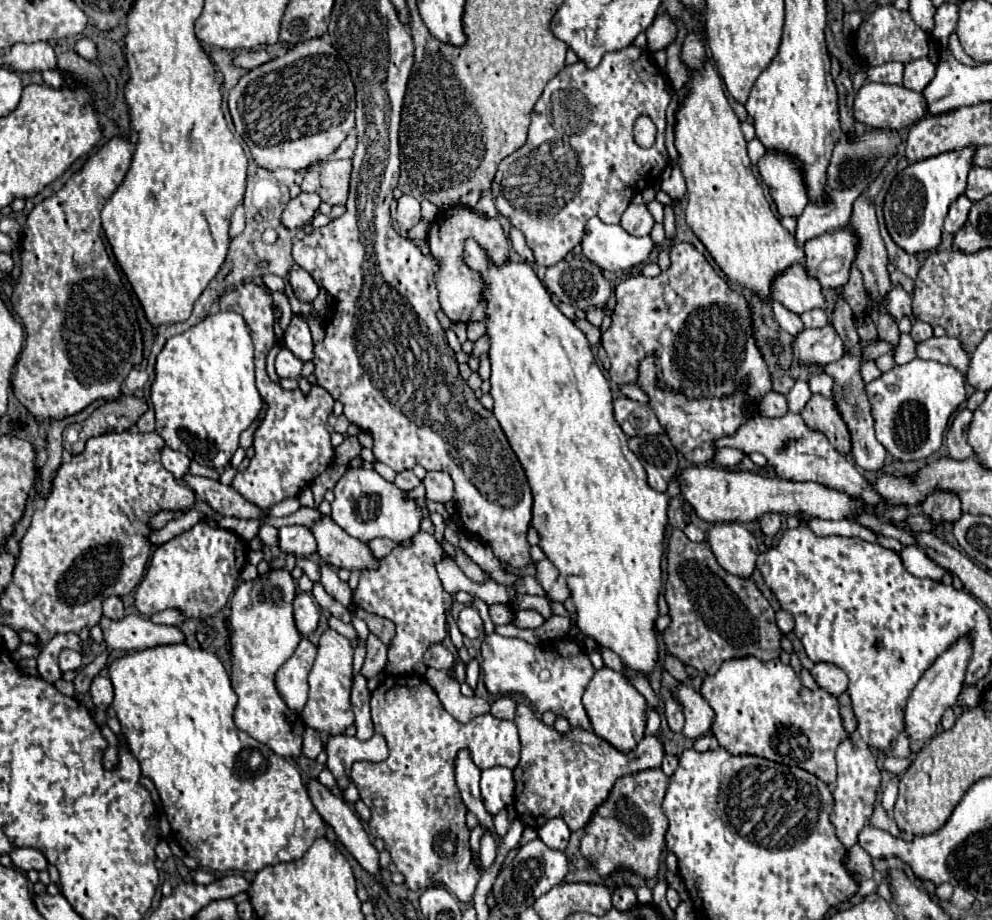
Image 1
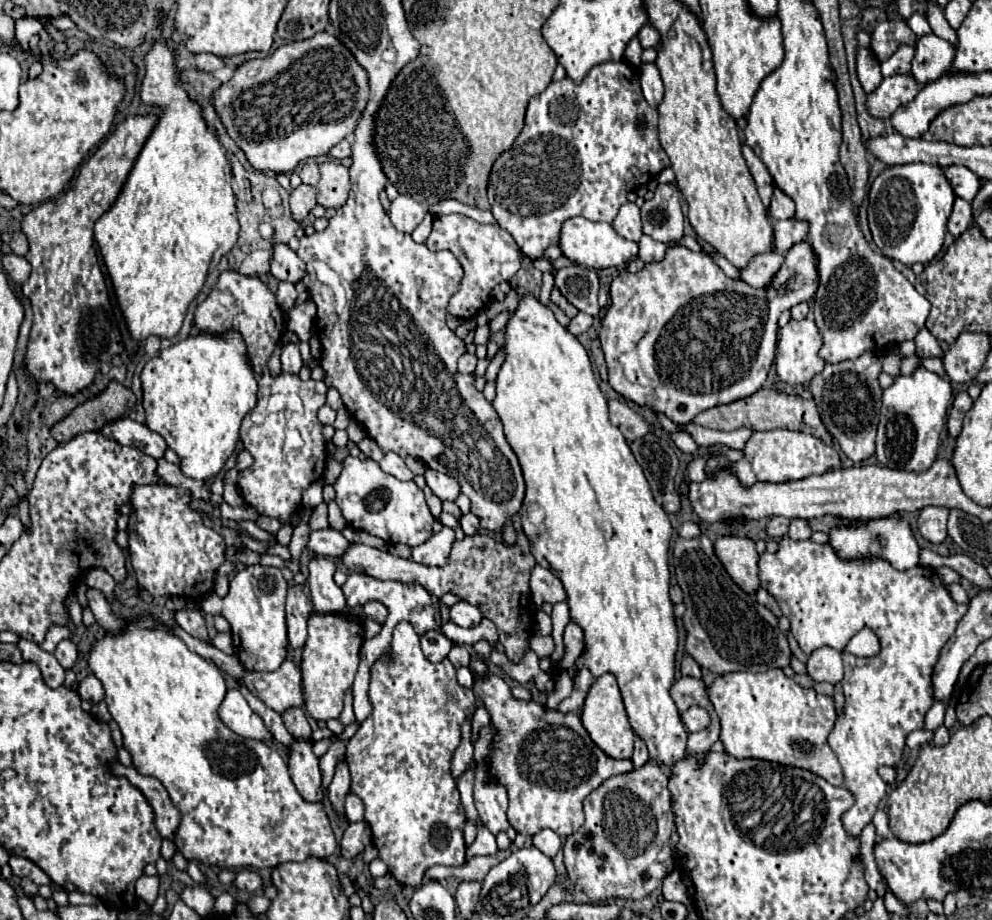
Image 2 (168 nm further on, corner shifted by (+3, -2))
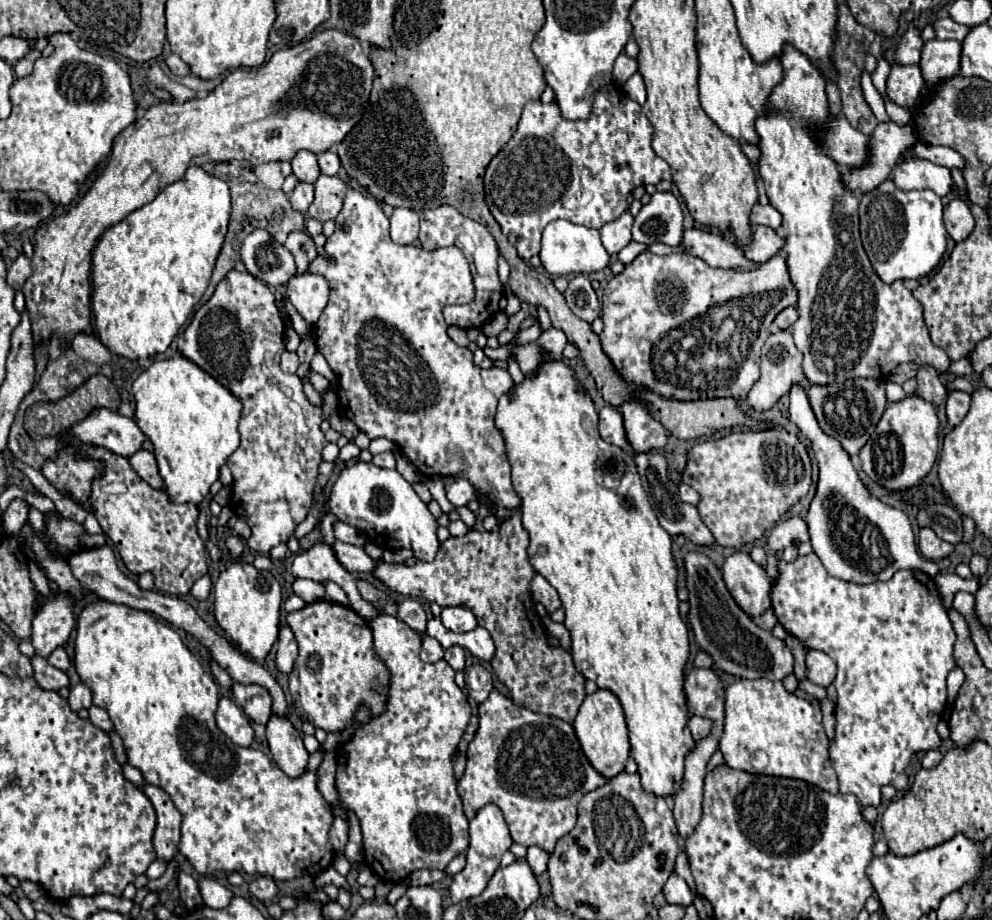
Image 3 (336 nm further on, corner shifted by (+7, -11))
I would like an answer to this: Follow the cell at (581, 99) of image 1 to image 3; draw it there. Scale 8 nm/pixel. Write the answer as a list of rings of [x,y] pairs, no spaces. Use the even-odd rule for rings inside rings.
[[[613,81],[603,85],[595,93],[589,119],[571,121],[565,119],[555,103],[531,101],[523,107],[523,115],[511,141],[493,157],[485,175],[485,203],[515,245],[521,259],[529,261],[541,249],[541,233],[547,223],[555,219],[567,219],[577,225],[601,229],[605,223],[615,221],[627,211],[627,195],[639,185],[657,185],[659,181],[671,181],[669,165],[655,155],[651,147],[653,127],[641,111],[641,107],[625,95],[625,91]]]

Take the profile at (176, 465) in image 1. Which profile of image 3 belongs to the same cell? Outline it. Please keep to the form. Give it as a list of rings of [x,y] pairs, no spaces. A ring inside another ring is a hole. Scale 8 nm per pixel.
[[[99,407],[93,411],[93,415],[73,425],[67,435],[89,447],[105,447],[107,451],[125,459],[143,449],[145,443],[145,435],[133,419],[127,419],[105,407]]]

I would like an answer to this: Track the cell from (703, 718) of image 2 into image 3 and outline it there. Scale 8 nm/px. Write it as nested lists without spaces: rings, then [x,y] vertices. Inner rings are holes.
[[[691,717],[689,719],[689,729],[691,729],[691,735],[695,741],[703,739],[709,735],[711,731],[711,721],[709,719],[703,719],[703,717]]]

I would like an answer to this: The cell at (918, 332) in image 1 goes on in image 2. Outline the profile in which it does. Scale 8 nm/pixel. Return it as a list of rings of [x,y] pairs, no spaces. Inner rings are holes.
[[[923,328],[917,334],[915,346],[917,346],[917,356],[919,358],[943,358],[943,348],[939,346],[937,338],[927,328]]]

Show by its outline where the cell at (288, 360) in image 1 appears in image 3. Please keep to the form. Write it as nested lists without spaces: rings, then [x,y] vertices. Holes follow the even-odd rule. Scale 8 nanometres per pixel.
[[[285,351],[285,353],[281,355],[281,369],[283,369],[285,373],[295,373],[297,367],[299,367],[297,353],[289,353],[289,351]]]

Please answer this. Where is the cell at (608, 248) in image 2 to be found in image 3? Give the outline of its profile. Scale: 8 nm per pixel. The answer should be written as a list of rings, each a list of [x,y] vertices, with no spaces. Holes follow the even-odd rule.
[[[565,219],[549,223],[543,231],[541,241],[541,263],[549,275],[569,275],[569,273],[597,273],[611,265],[611,255],[605,251],[599,231],[585,225],[575,225]]]

